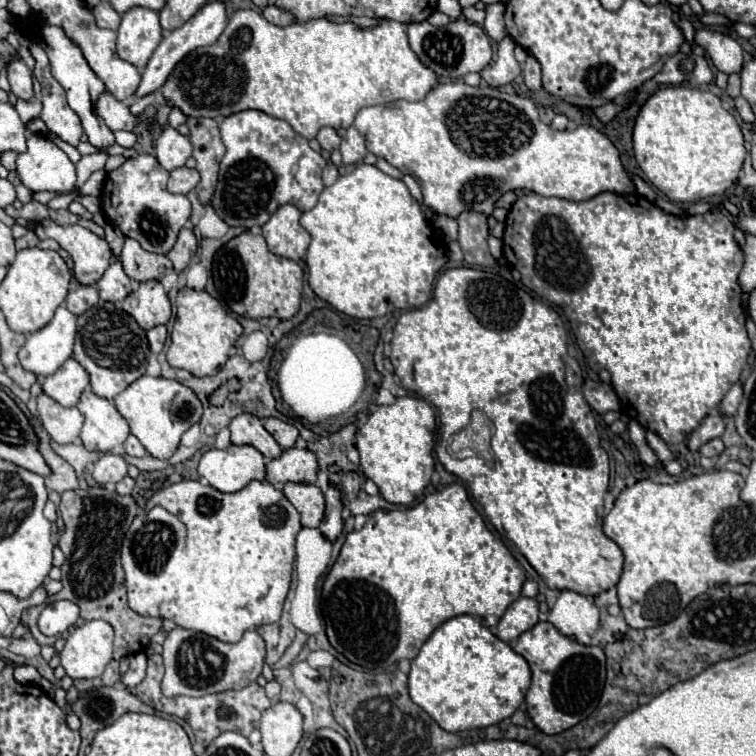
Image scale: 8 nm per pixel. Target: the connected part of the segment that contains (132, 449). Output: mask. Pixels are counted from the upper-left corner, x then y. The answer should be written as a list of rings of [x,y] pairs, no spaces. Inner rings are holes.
[[[128,436],[126,438],[126,442],[124,442],[124,450],[126,450],[126,454],[130,454],[130,456],[146,456],[146,448],[138,442],[138,438],[136,436]]]

